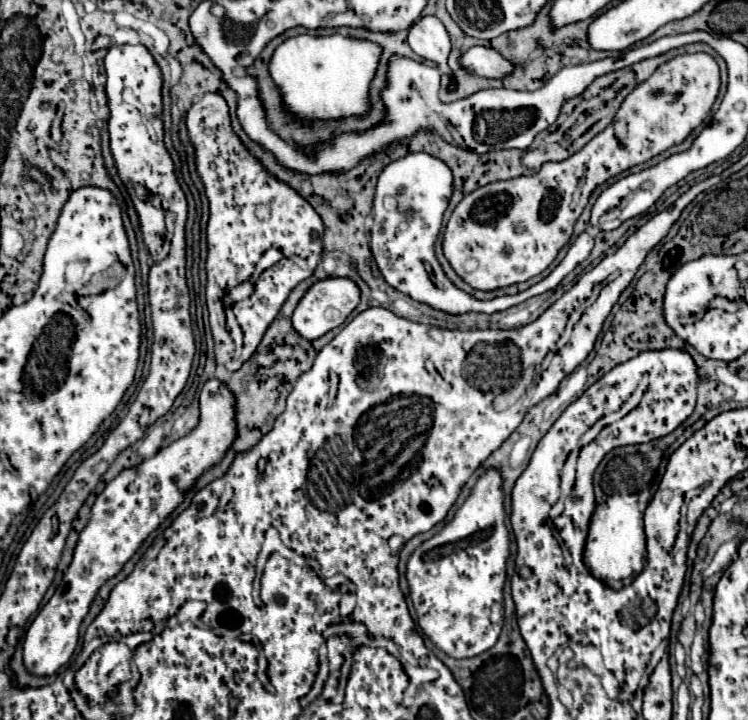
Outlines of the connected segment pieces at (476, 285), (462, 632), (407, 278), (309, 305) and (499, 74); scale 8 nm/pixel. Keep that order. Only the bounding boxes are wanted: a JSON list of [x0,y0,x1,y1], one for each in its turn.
[[443,53,721,291],[407,467,509,659],[371,153,593,315],[293,279,359,341],[459,45,515,79]]

